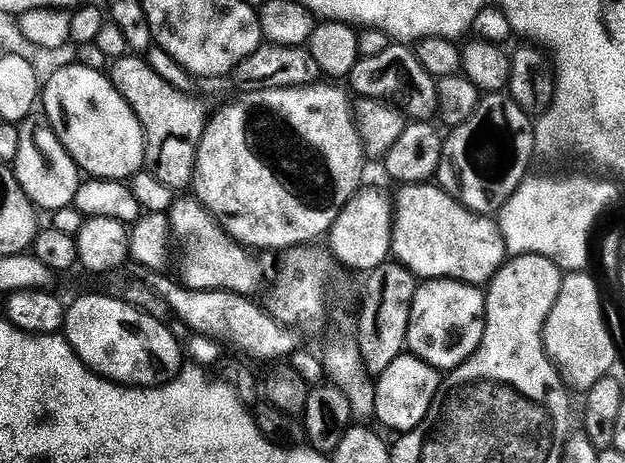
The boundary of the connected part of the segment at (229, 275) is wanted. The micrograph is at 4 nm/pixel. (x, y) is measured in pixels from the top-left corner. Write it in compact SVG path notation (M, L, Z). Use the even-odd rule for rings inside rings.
M196 197L189 199L178 198L169 208L169 233L171 236L171 261L177 270L176 282L191 291L233 291L235 294L248 297L256 296L265 275L261 272L261 263L256 259L254 252L248 247L242 247L237 240L221 228L220 219L215 218Z

